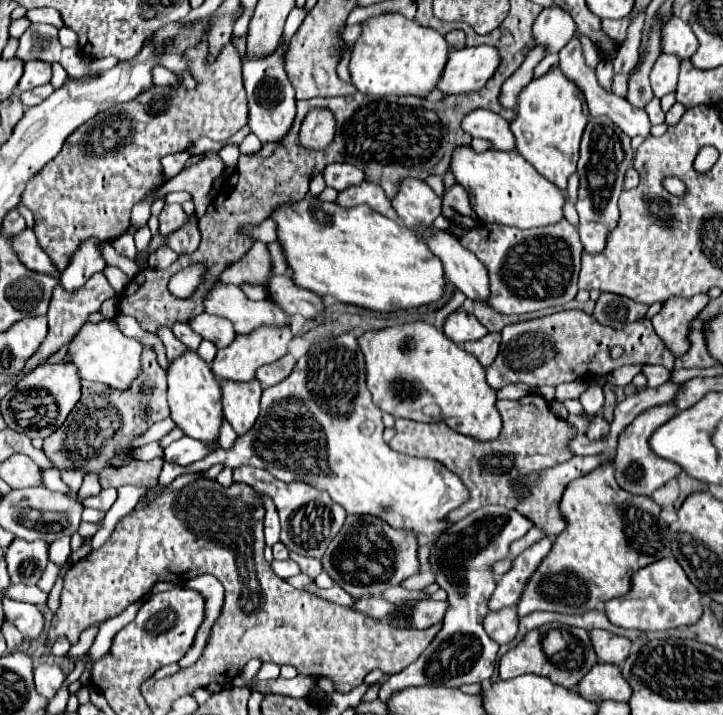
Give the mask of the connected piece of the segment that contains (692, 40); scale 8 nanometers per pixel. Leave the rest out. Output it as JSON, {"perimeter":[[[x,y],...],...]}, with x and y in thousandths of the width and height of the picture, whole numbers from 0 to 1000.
{"perimeter":[[[927,22],[916,31],[916,70],[924,76],[935,76],[938,81],[954,81],[965,67],[965,53],[957,39],[938,22]]]}

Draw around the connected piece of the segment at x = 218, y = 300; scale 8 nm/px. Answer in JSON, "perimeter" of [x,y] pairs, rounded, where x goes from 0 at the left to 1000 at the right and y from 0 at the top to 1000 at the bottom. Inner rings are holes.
{"perimeter":[[[296,394],[288,411],[282,414],[282,434],[288,439],[302,439],[315,445],[324,453],[324,462],[329,467],[343,467],[346,462],[373,453],[373,456],[390,456],[398,453],[396,439],[379,428],[376,420],[346,420],[329,400]]]}

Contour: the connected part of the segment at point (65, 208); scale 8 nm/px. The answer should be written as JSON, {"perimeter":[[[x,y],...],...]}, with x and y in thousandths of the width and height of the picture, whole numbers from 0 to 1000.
{"perimeter":[[[285,59],[257,73],[260,92],[274,115],[268,126],[254,126],[250,109],[245,106],[245,124],[213,120],[213,126],[202,126],[202,131],[194,131],[185,143],[163,145],[152,154],[144,154],[141,159],[119,171],[119,176],[102,182],[102,187],[91,193],[89,207],[80,213],[80,218],[39,252],[36,266],[30,269],[30,285],[47,299],[47,327],[53,333],[53,341],[83,378],[97,369],[100,355],[116,336],[158,336],[177,322],[180,291],[205,266],[224,257],[224,235],[219,235],[219,224],[224,218],[254,213],[274,190],[313,199],[321,187],[340,176],[340,126],[335,126],[335,90],[329,70],[321,62],[310,64],[302,84],[290,92],[285,90],[285,76]]]}

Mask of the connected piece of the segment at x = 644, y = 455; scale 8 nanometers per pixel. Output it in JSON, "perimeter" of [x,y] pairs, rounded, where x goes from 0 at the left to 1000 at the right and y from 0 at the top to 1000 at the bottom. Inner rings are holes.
{"perimeter":[[[916,565],[916,568],[905,568],[893,576],[888,576],[871,596],[866,596],[855,613],[855,624],[852,624],[852,638],[849,638],[849,657],[852,657],[852,674],[863,683],[871,685],[871,691],[888,691],[888,694],[899,694],[905,685],[910,685],[913,680],[918,680],[924,671],[935,669],[943,655],[932,646],[921,646],[918,641],[910,641],[902,635],[899,624],[896,624],[896,613],[899,607],[916,596],[918,590],[924,590],[929,582],[935,579],[932,568],[927,565]]]}

